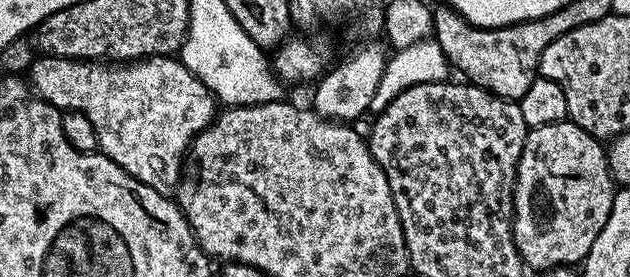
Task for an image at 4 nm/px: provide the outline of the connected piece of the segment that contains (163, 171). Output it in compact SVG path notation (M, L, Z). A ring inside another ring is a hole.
M39 54L30 66L29 83L42 100L55 108L85 114L85 118L93 122L93 130L97 130L98 151L162 196L171 196L178 189L191 139L210 126L217 115L214 94L186 68L182 59L170 56L149 56L146 60L107 63Z

